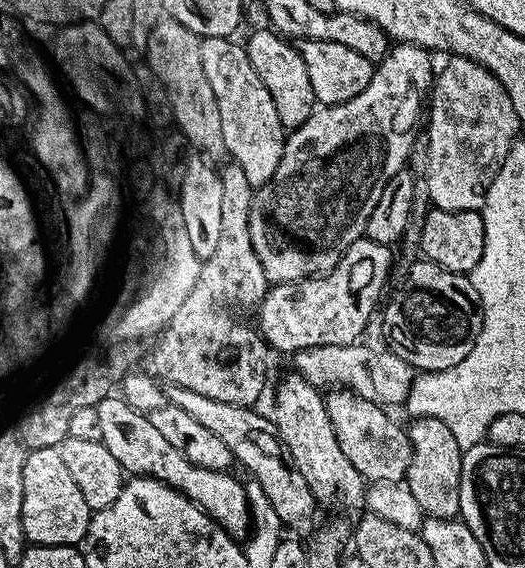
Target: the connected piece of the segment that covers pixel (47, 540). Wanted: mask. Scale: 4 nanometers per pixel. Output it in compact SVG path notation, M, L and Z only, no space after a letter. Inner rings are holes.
M35 449L26 458L24 467L24 535L31 546L43 545L46 548L60 548L62 546L78 547L85 542L86 532L90 526L92 511L88 503L84 503L84 495L80 487L72 480L61 452L53 449Z

